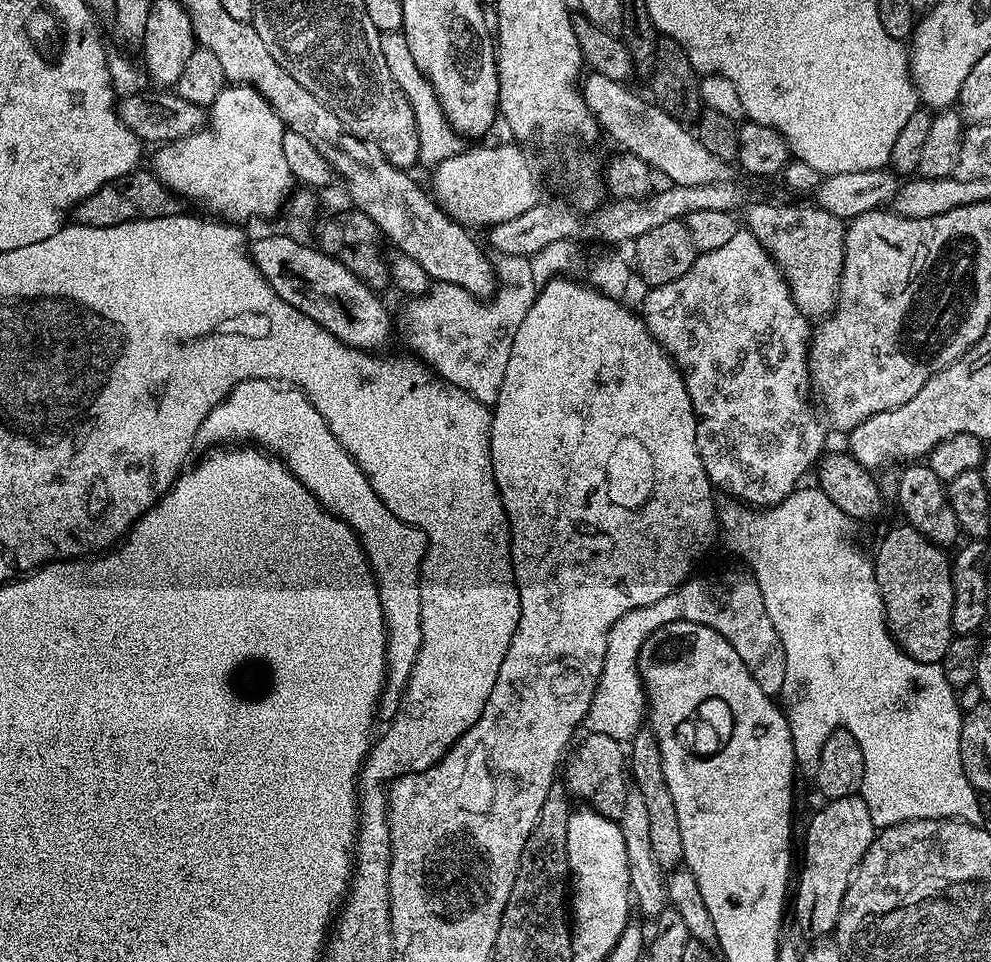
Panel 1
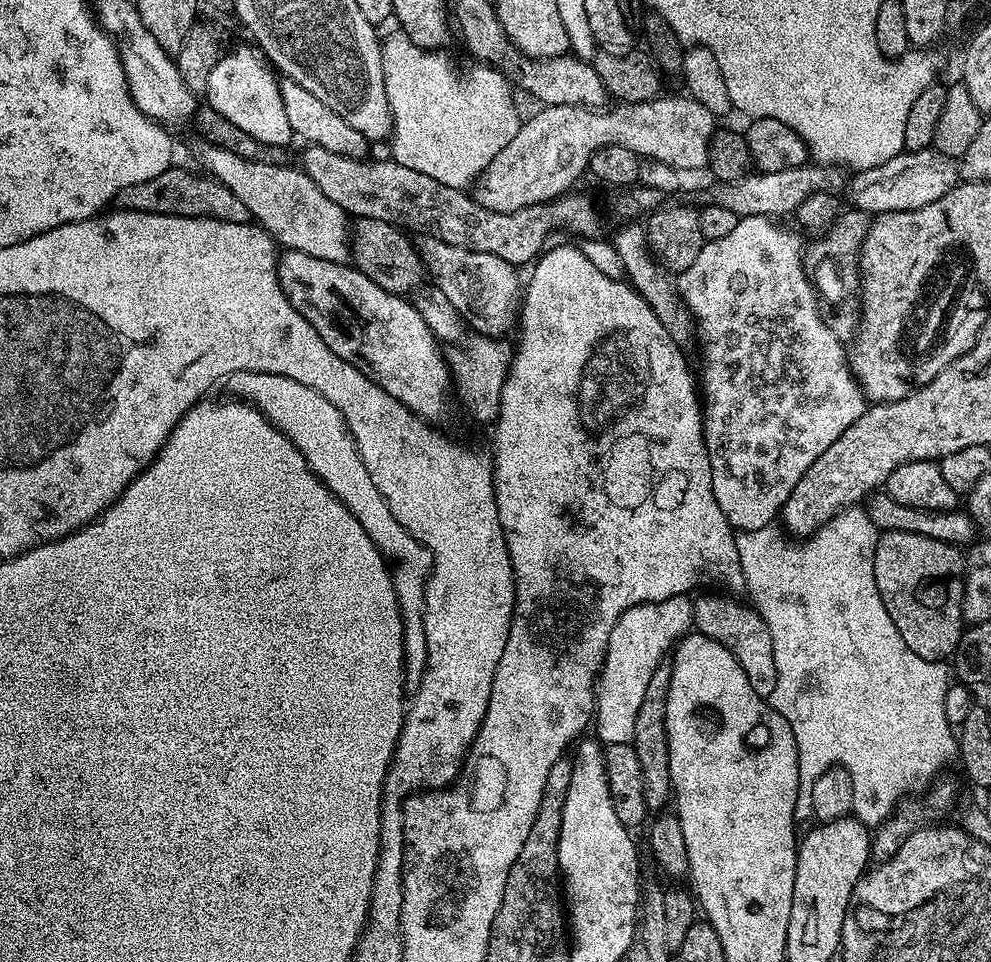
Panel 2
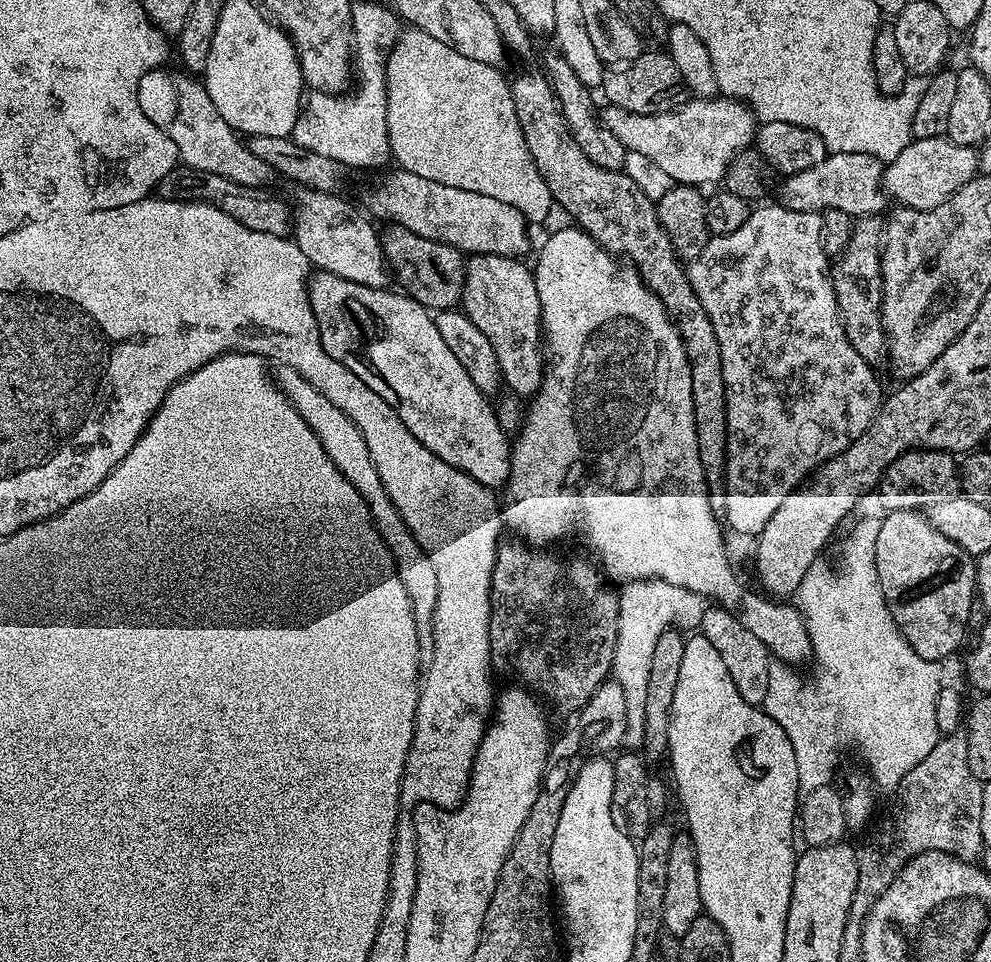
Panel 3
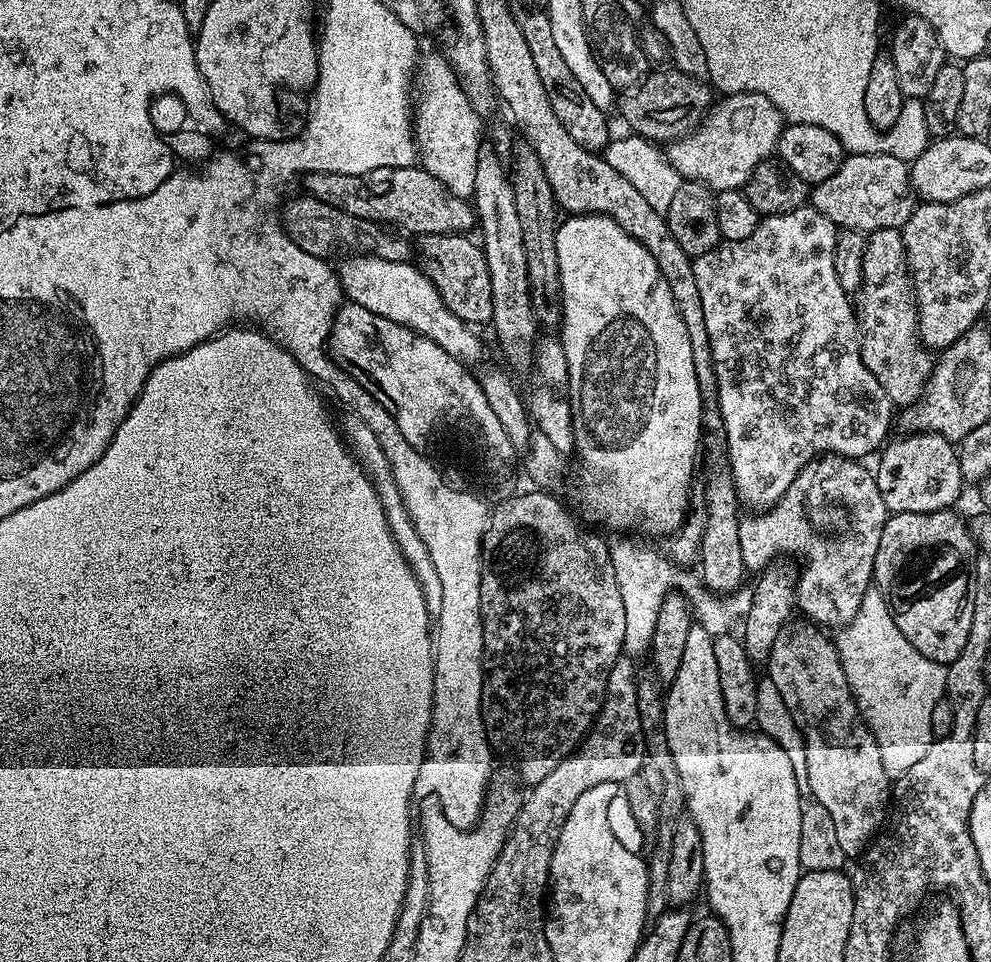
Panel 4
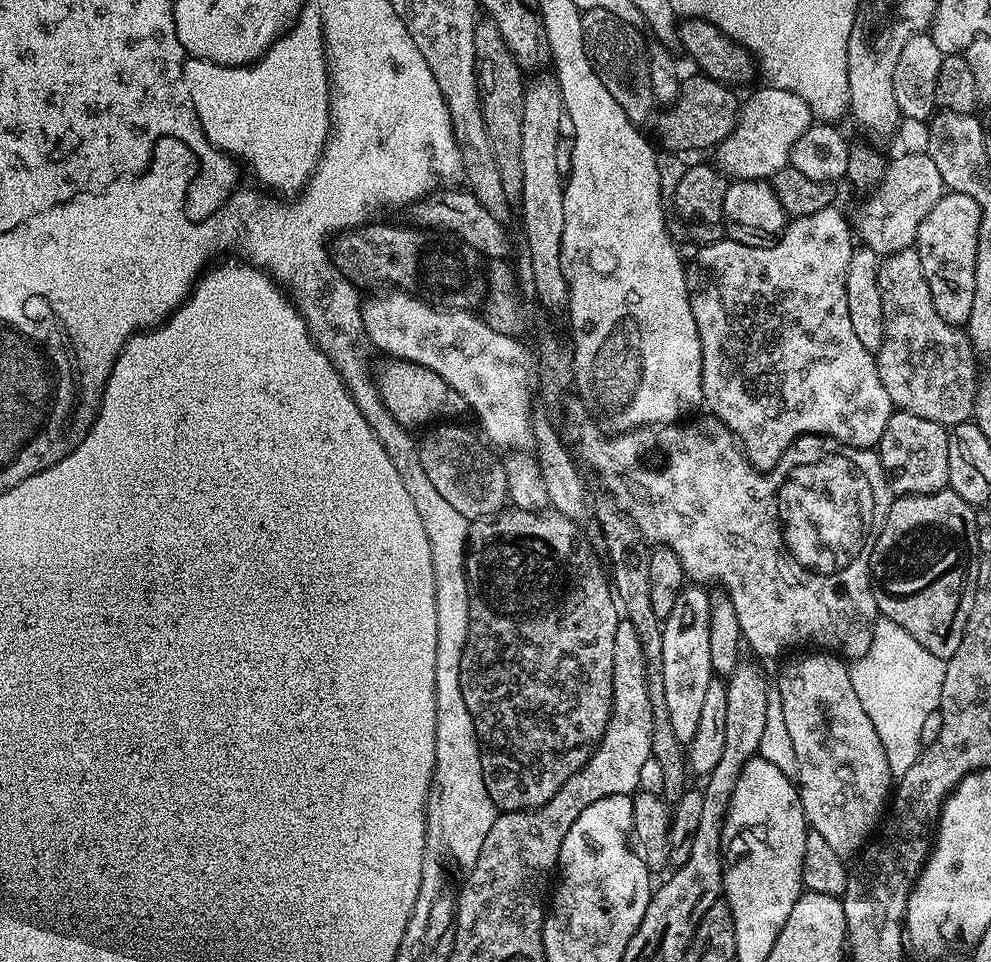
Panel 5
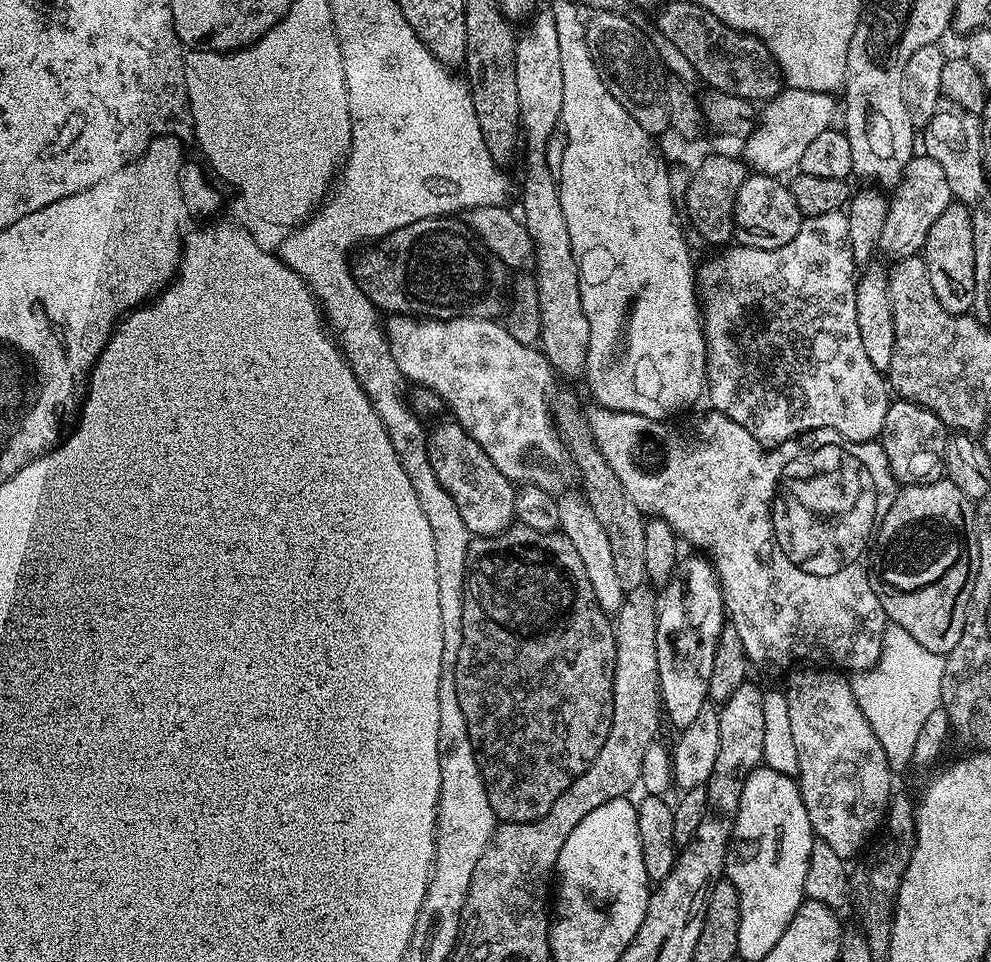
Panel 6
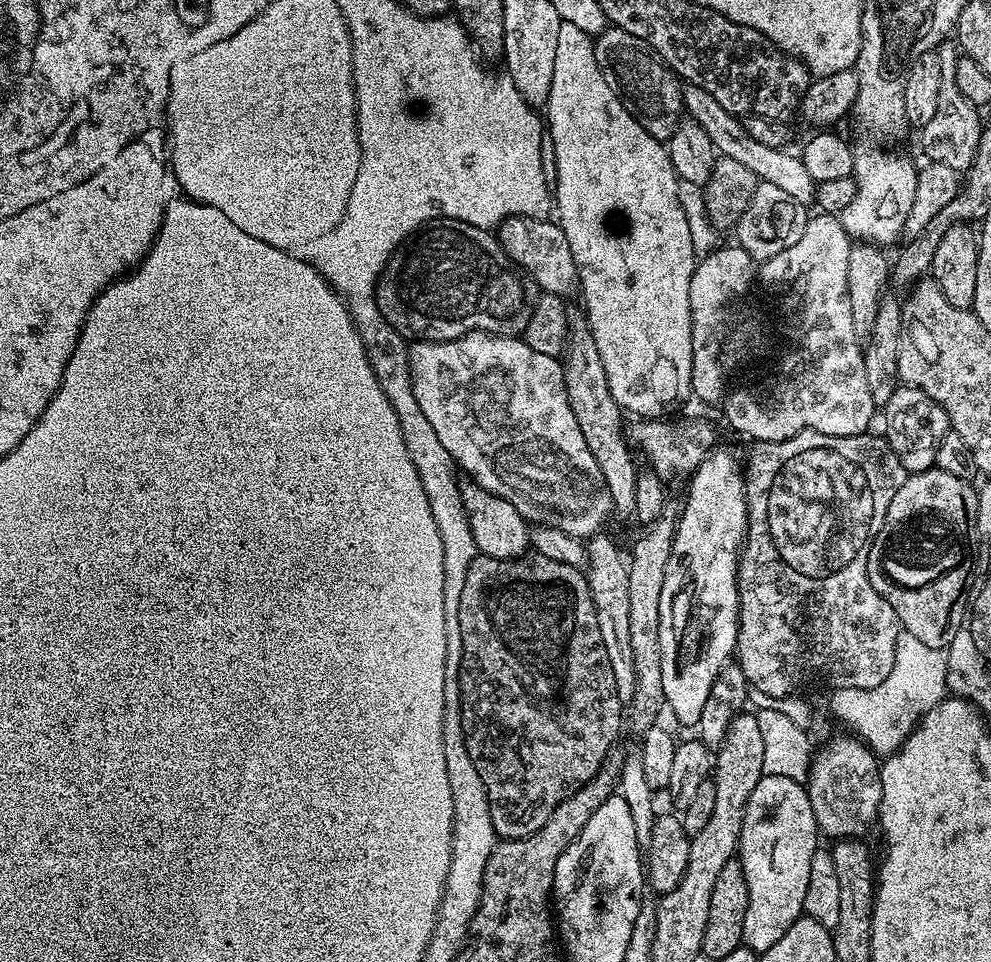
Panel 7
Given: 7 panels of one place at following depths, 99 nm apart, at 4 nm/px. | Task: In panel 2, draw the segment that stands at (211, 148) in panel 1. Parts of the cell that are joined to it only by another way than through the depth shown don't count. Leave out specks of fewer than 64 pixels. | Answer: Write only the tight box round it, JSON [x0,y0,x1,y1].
[207,44,294,146]

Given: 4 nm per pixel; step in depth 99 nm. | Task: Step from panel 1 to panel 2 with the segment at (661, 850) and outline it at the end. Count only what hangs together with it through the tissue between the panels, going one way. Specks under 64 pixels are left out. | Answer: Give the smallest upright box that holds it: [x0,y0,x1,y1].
[632,662,673,814]

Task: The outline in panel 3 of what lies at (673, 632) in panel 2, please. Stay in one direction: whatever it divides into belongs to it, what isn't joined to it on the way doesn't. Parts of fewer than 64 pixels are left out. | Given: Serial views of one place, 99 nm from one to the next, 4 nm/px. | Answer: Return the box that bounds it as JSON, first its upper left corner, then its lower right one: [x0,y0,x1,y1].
[611,580,706,750]

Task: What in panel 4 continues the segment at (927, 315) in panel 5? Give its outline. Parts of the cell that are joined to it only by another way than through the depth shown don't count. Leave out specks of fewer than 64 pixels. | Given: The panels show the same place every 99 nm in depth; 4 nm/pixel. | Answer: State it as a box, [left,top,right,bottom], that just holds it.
[854,228,934,406]

